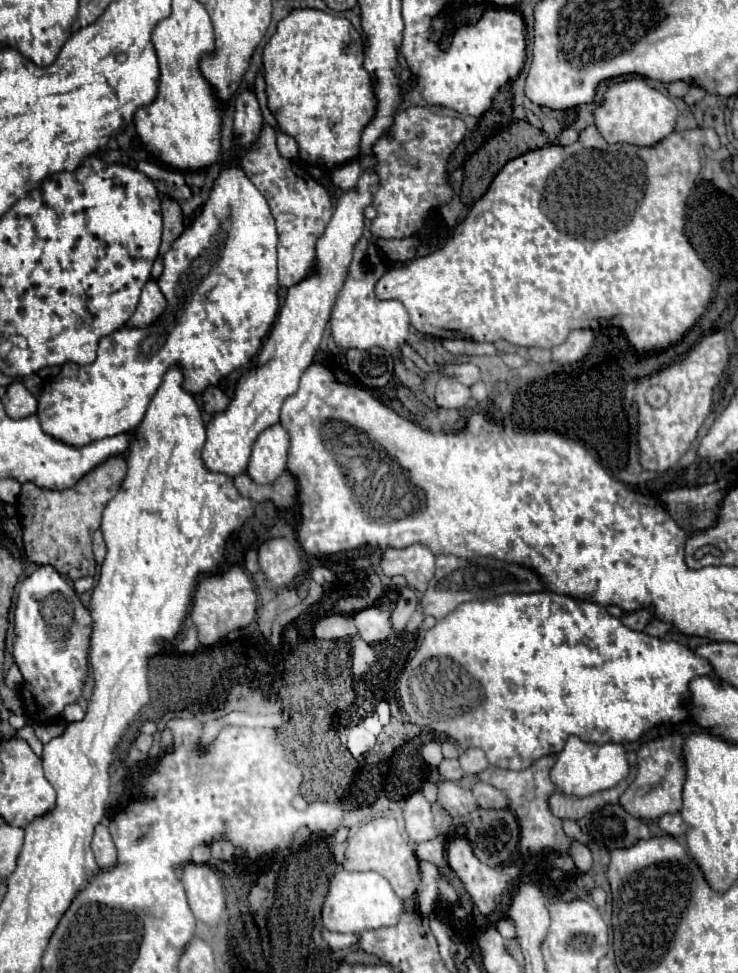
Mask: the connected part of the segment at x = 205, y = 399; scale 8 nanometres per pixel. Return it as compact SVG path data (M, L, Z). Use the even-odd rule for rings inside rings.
M208 387L202 395L202 403L204 403L204 411L208 415L216 415L228 407L230 397L224 391L220 391L218 387Z

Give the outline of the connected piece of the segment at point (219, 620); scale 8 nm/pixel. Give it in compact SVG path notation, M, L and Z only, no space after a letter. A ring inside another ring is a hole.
M234 565L226 573L208 575L200 579L194 593L190 617L198 629L198 639L202 645L214 645L220 639L224 639L230 631L248 627L256 617L256 595L248 575L238 565Z

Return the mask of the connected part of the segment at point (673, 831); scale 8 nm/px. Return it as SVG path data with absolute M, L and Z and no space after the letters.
M678 813L676 815L664 815L658 821L658 827L662 831L666 831L668 835L672 835L672 837L678 837L678 835L684 835L686 833L686 823L684 823L684 819Z

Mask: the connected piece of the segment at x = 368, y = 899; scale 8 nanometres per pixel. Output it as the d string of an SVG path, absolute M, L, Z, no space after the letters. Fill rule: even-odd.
M336 871L330 889L322 907L322 923L328 931L336 933L362 933L368 929L380 929L388 925L396 925L400 913L404 911L402 899L392 891L392 885L382 875L374 871L352 873L352 871Z

